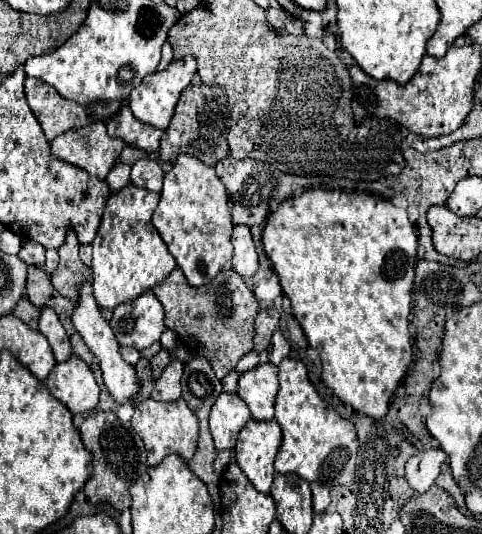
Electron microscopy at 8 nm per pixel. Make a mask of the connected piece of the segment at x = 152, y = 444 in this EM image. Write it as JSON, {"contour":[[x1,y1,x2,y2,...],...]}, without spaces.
{"contour":[[144,399,142,403,134,405,134,417,130,423,132,423,132,429,140,435,140,439,146,445,148,465,158,465,166,455,172,455,172,453,178,453,186,461,192,459,198,443,198,419,190,411,184,399,170,401,170,403]]}

